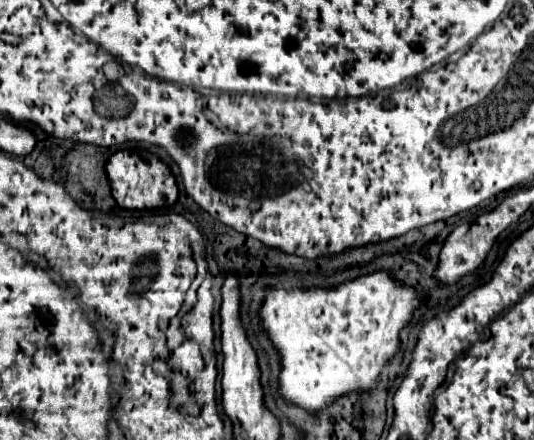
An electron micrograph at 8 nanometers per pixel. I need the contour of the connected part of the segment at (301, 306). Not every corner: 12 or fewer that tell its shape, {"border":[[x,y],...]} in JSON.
{"border":[[375,271],[267,289],[285,401],[371,389],[415,289]]}

